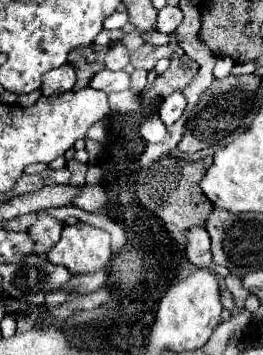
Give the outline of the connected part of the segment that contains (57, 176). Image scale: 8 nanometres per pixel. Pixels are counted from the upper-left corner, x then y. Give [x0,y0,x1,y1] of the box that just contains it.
[39,167,71,185]

